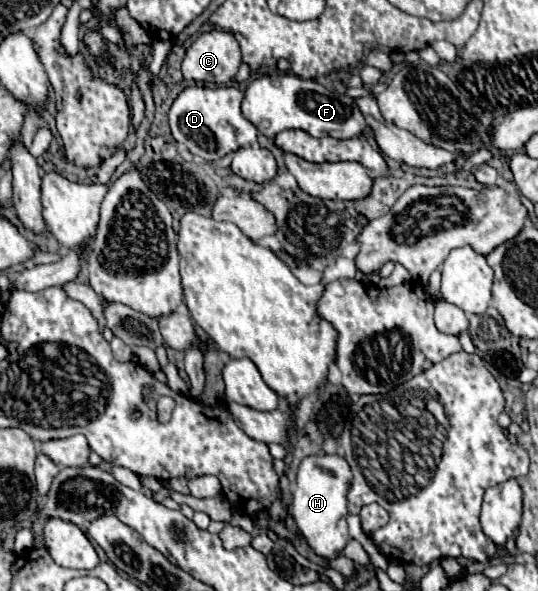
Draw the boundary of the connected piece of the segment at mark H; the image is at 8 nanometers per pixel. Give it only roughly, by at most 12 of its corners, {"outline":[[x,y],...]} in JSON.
{"outline":[[308,456],[290,514],[308,546],[336,558],[350,540],[340,456]]}

